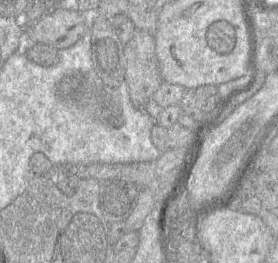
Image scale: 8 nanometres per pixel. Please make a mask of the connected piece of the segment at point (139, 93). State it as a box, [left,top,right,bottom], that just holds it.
[123,29,163,110]

